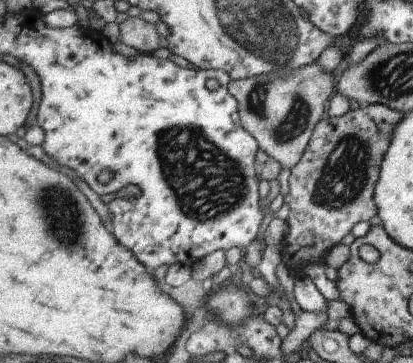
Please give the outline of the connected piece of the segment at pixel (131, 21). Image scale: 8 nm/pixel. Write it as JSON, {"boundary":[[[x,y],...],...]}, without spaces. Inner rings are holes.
{"boundary":[[[139,17],[128,18],[120,25],[121,41],[132,45],[141,53],[150,54],[160,48],[160,33],[156,25]]]}

